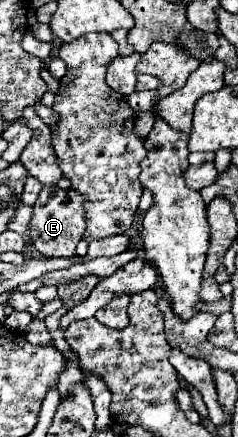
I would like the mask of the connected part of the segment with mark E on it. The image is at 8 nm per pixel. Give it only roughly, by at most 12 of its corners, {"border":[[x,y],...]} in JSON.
{"border":[[44,187],[30,219],[42,257],[74,257],[82,197]]}

